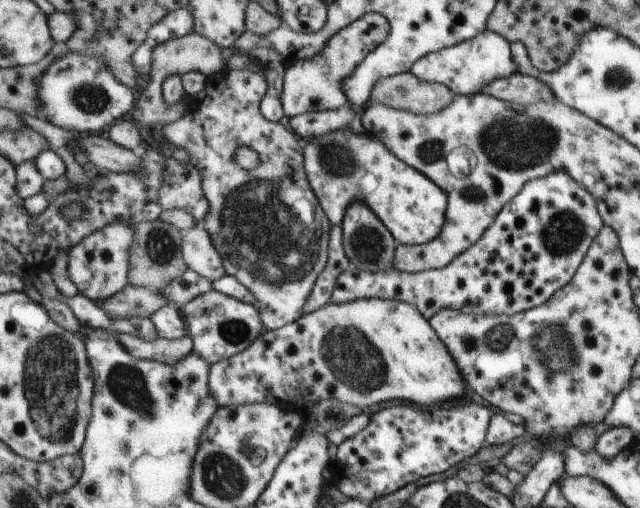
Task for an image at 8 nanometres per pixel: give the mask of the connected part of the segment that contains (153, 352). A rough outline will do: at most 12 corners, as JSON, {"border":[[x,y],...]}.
{"border":[[119,333],[135,358],[175,364],[192,352],[189,335],[145,340]]}

